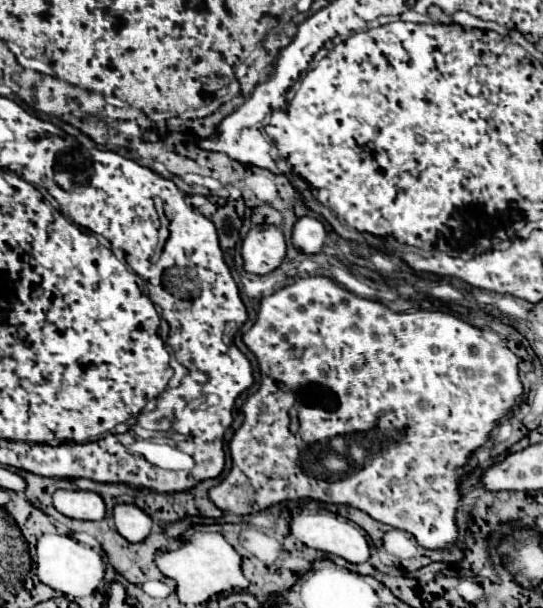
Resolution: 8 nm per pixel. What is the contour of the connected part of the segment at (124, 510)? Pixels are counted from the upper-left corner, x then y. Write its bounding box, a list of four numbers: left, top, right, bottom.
[112,505,152,543]

